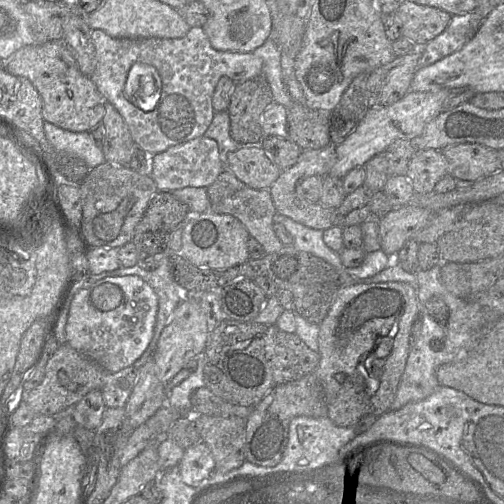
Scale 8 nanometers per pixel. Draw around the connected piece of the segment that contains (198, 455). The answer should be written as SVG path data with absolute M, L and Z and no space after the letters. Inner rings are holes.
M203 442L186 448L177 470L184 483L203 488L202 482L215 471L211 450Z

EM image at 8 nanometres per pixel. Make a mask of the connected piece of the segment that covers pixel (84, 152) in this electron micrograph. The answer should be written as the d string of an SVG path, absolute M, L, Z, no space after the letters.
M47 121L43 125L46 138L56 151L84 161L90 169L107 162L90 131L72 132Z

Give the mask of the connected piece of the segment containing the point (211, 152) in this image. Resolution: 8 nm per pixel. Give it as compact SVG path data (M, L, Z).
M205 135L169 147L150 157L150 176L159 191L174 192L185 187L207 188L225 169L219 155L218 143Z

